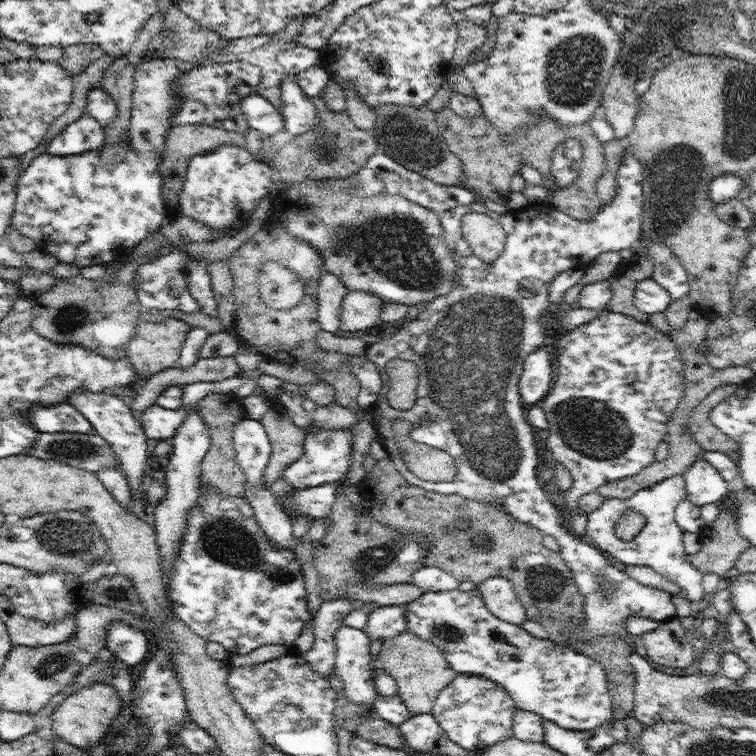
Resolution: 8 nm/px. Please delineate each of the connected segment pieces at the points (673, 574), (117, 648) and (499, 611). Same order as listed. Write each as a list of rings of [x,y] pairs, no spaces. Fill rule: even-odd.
[[[675,474],[648,488],[636,491],[630,498],[606,498],[598,509],[586,515],[585,539],[620,565],[650,566],[656,573],[678,585],[682,589],[682,595],[687,599],[700,602],[706,595],[702,588],[703,574],[688,563],[688,555],[682,540],[685,532],[675,519],[675,508],[686,498],[685,478],[682,474]],[[628,509],[636,509],[647,518],[644,528],[630,542],[622,541],[615,533],[617,520]]]
[[[114,622],[107,632],[107,648],[124,665],[131,668],[144,660],[148,652],[148,638],[144,630]]]
[[[491,577],[477,588],[485,606],[496,618],[520,626],[527,620],[526,612],[514,592],[514,584],[506,577]]]

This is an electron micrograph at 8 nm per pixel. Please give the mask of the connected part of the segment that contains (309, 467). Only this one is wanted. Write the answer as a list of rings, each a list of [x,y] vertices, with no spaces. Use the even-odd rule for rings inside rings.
[[[319,428],[308,431],[303,444],[304,454],[283,472],[283,477],[293,488],[310,488],[328,483],[342,483],[352,454],[353,436],[350,428]]]

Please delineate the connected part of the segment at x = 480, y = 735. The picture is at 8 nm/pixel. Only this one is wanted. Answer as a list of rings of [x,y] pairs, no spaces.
[[[457,673],[457,678],[438,694],[430,713],[450,740],[463,749],[480,752],[513,736],[513,714],[516,709],[516,701],[496,682],[482,678],[482,675]]]

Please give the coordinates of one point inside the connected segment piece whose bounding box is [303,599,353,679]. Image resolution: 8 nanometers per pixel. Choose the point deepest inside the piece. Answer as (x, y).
(329, 618)

